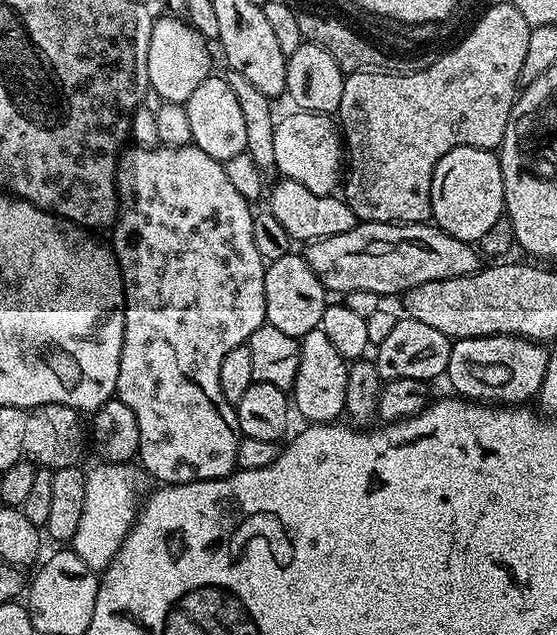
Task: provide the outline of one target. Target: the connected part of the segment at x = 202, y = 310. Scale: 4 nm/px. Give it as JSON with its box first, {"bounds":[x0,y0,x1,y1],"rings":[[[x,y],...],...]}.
{"bounds":[110,143,266,485],"rings":[[[193,143],[177,148],[125,147],[116,161],[116,197],[120,199],[120,211],[117,212],[116,223],[111,229],[113,232],[110,247],[116,254],[120,272],[124,276],[124,341],[115,399],[134,410],[140,435],[138,460],[144,463],[145,470],[154,479],[160,480],[156,482],[165,485],[221,480],[237,471],[238,446],[242,439],[233,401],[228,400],[226,394],[222,394],[222,358],[226,358],[230,350],[247,344],[250,334],[254,334],[254,330],[258,330],[258,326],[266,322],[266,261],[258,254],[258,246],[254,246],[253,205],[246,198],[242,198],[238,190],[234,190],[230,178],[226,178],[223,163],[210,158],[210,154],[198,150]]]}

